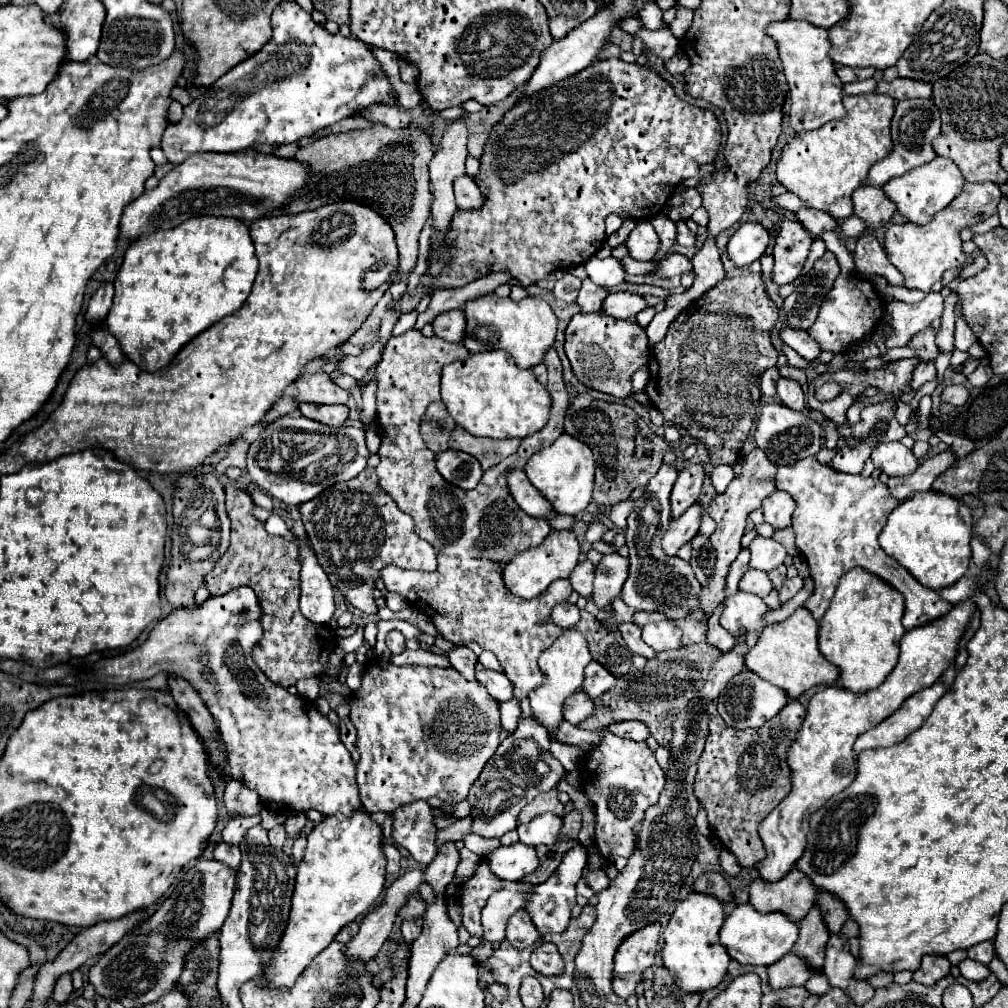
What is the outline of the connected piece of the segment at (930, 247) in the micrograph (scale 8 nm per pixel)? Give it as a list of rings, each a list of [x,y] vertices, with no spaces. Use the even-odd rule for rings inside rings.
[[[966,183],[962,193],[948,207],[944,207],[944,211],[932,217],[932,221],[928,221],[926,225],[912,225],[912,223],[890,225],[884,233],[884,251],[890,263],[902,273],[904,287],[928,293],[932,283],[940,281],[946,269],[968,267],[972,263],[972,255],[962,253],[960,231],[994,215],[1000,197],[1002,193],[994,183],[978,183],[978,185]]]

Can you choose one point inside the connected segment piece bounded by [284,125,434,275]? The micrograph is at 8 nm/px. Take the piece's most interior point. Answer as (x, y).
(386, 169)

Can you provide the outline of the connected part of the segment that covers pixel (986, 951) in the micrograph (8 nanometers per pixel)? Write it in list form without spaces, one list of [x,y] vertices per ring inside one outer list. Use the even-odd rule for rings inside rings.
[[[984,941],[984,943],[978,943],[978,945],[968,949],[968,959],[978,961],[978,963],[988,965],[992,961],[992,957],[994,957],[994,945],[992,945],[992,941]]]

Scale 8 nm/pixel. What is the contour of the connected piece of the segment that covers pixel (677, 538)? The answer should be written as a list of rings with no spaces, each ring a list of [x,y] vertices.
[[[696,503],[680,519],[674,519],[670,523],[666,535],[662,537],[662,547],[666,555],[676,555],[678,549],[698,533],[700,513],[702,513],[702,507]]]

